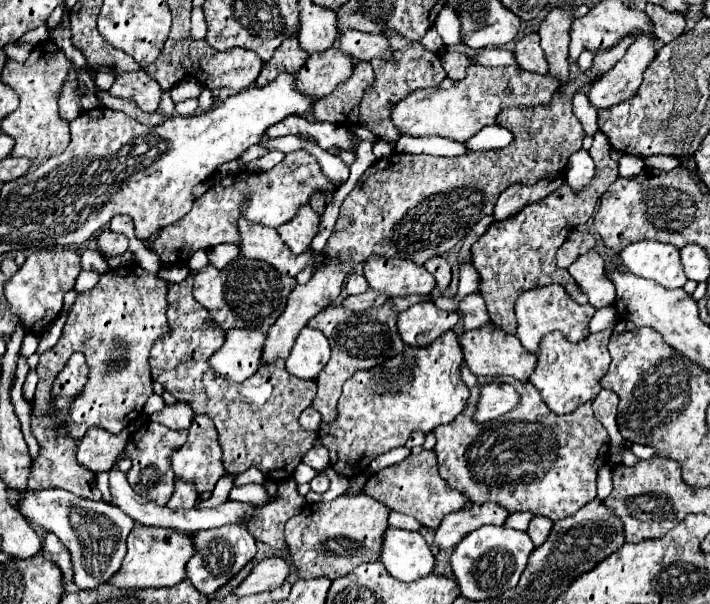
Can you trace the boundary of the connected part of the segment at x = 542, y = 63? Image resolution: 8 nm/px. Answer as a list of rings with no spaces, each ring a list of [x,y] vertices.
[[[538,34],[524,36],[514,48],[514,58],[522,70],[536,72],[536,74],[548,72],[548,62],[546,62],[546,56],[540,48],[540,36]]]

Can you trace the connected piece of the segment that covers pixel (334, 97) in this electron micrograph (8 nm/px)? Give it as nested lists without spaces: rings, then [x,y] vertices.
[[[356,62],[352,76],[338,84],[328,96],[316,100],[314,118],[318,122],[332,122],[340,126],[358,124],[358,108],[364,92],[374,82],[374,70],[370,62]]]

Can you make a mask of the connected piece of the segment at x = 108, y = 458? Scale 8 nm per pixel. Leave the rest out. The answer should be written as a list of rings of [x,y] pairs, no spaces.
[[[90,428],[88,434],[78,444],[78,464],[88,468],[92,474],[108,472],[118,456],[118,452],[128,442],[128,430],[122,430],[120,434],[112,434],[102,428]]]

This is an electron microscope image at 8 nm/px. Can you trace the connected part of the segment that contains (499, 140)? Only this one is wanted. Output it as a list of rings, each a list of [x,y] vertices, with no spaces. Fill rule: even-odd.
[[[494,124],[494,126],[482,128],[482,132],[472,136],[464,144],[468,150],[500,150],[500,148],[506,148],[512,140],[514,136],[510,130]]]

